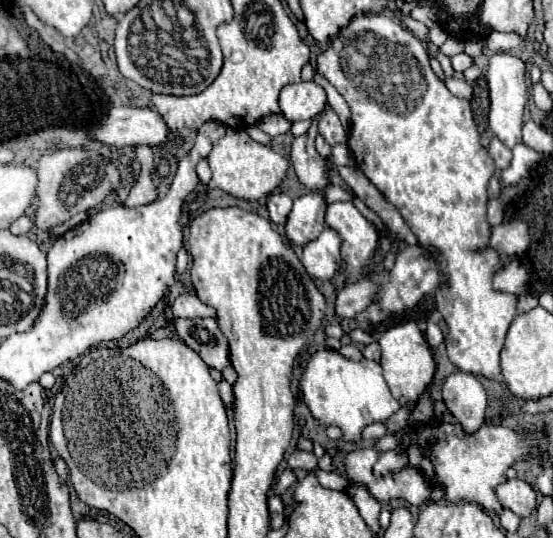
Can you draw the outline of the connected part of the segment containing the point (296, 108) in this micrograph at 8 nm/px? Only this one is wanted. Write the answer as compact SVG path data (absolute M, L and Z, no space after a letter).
M314 81L286 85L280 95L280 109L288 121L312 119L326 107L326 93Z

